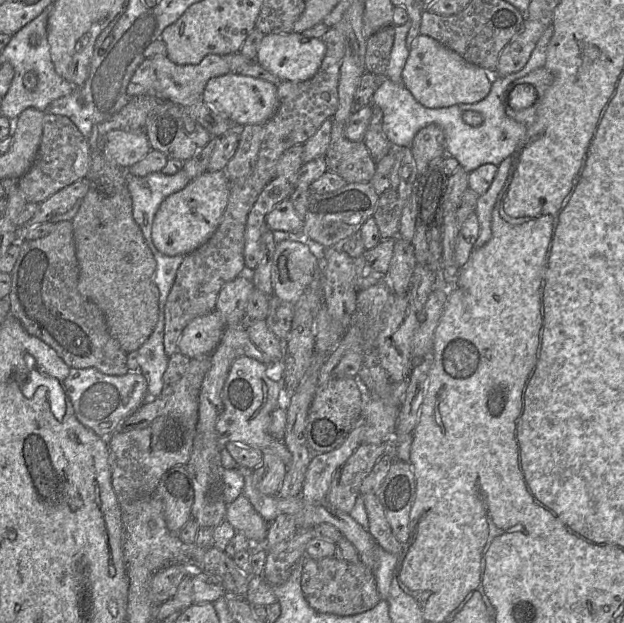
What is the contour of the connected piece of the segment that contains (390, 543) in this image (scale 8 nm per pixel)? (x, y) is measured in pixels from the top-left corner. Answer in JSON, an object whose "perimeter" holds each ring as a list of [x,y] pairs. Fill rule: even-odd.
{"perimeter":[[[366,494],[361,497],[368,516],[368,532],[382,549],[399,556],[403,545],[393,535],[377,495]]]}

